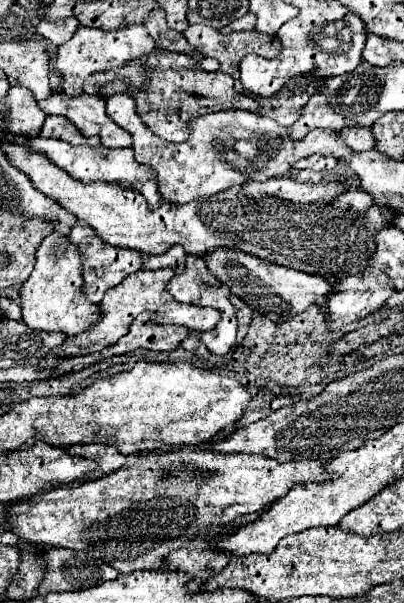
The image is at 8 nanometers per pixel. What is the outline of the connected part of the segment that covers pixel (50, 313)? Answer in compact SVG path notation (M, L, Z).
M53 232L49 234L39 250L37 264L31 276L23 282L21 288L21 310L23 322L29 328L45 330L45 332L63 332L67 336L75 336L79 332L89 330L101 314L99 304L93 304L81 292L83 276L81 276L81 254L67 240L67 236Z

